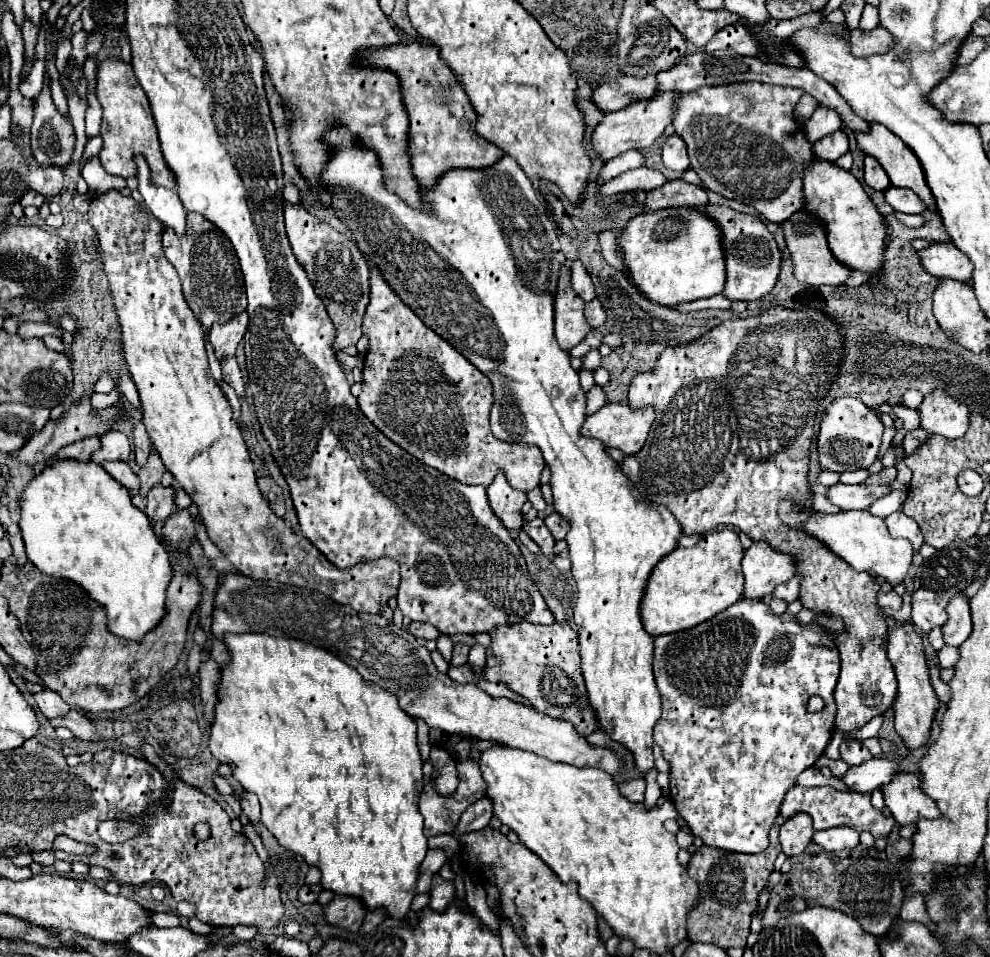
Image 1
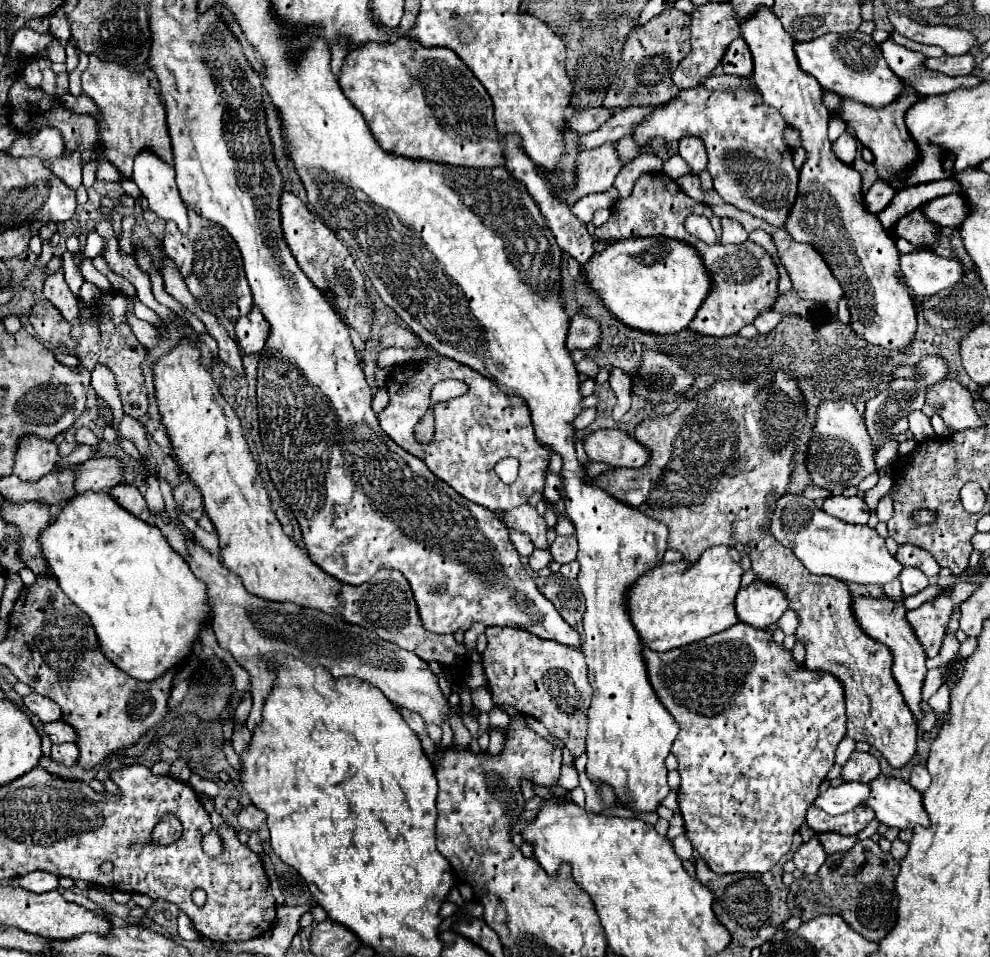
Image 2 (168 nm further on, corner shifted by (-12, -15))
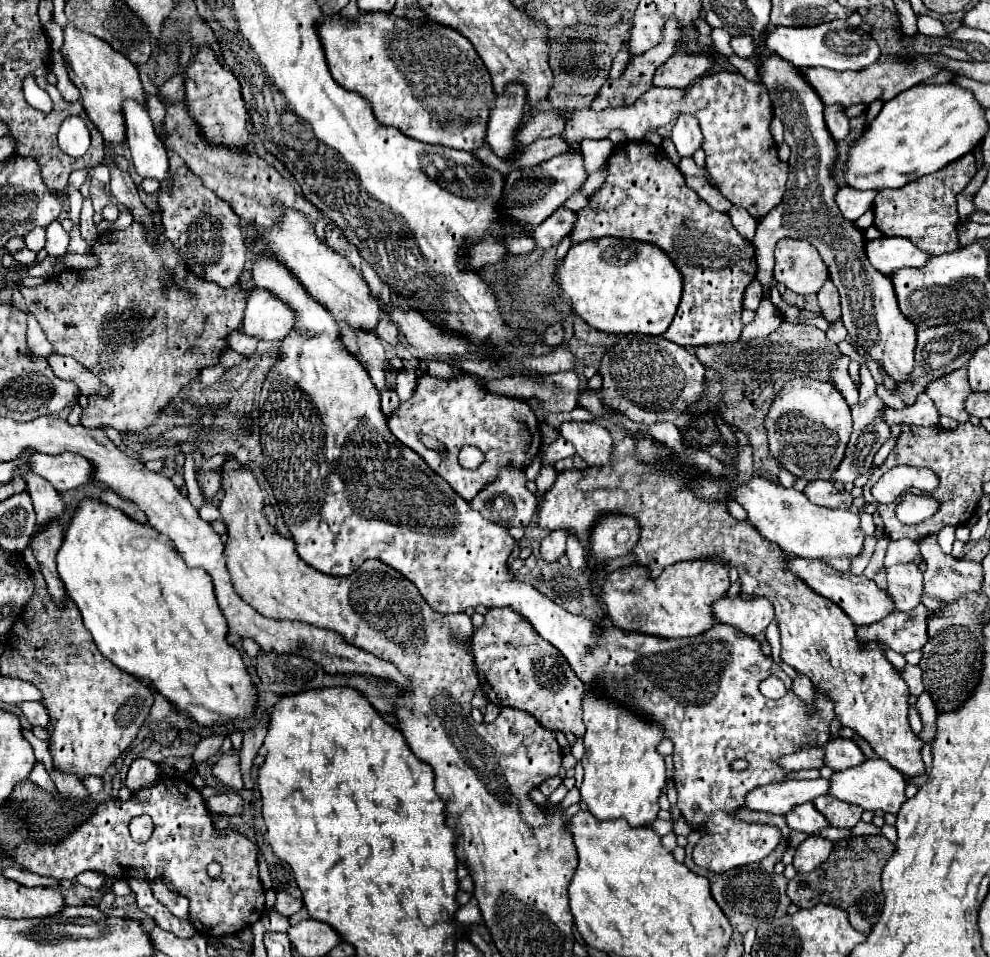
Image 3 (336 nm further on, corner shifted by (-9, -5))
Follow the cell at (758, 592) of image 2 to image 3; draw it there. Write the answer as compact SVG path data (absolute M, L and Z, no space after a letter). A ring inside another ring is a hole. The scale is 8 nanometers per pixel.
M721 597L711 605L711 613L715 617L715 623L731 625L749 637L763 633L773 621L773 605L761 599L741 601L741 597Z

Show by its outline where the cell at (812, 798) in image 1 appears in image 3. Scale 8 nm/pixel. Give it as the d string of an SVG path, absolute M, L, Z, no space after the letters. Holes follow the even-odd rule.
M821 795L813 803L815 803L817 811L827 819L827 823L837 829L855 827L863 813L863 809L859 805L849 805L849 803L837 801L835 797L829 797L829 795Z

